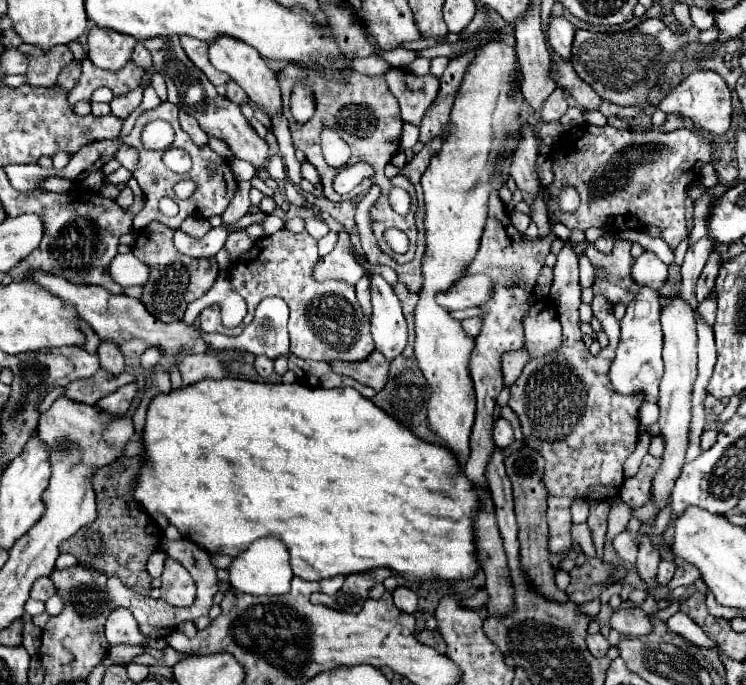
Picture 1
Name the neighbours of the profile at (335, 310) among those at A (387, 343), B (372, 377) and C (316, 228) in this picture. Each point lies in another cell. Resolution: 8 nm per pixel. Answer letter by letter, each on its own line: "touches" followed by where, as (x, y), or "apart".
A: touches (371, 334)
B: touches (352, 360)
C: touches (310, 235)

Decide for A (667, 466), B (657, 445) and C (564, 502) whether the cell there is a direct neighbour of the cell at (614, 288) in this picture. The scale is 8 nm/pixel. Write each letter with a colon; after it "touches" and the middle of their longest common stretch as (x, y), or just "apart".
A: apart
B: apart
C: touches (605, 299)

